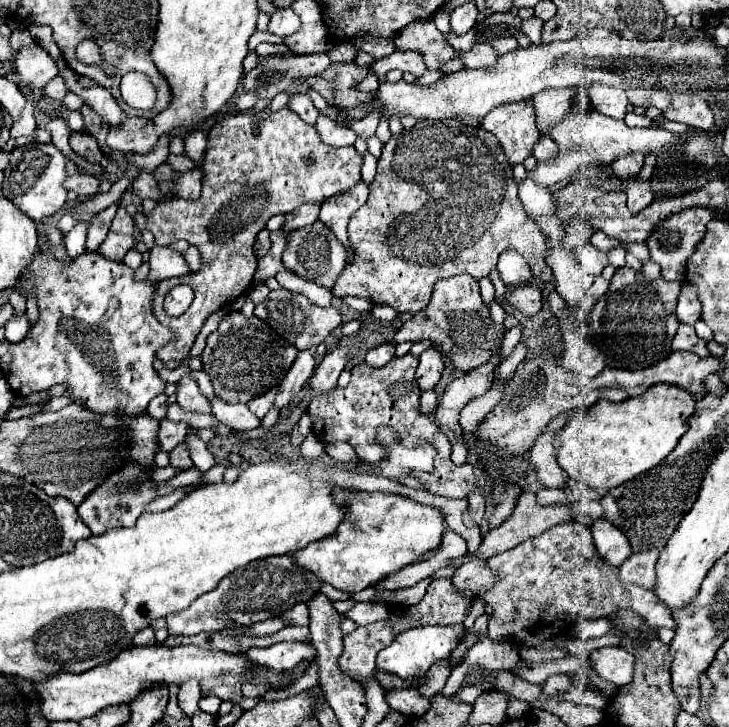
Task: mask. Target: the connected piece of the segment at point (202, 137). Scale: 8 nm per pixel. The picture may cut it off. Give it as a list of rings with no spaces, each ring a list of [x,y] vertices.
[[[195,129],[185,137],[185,153],[191,161],[203,163],[205,157],[205,147],[207,147],[207,131],[205,129]]]

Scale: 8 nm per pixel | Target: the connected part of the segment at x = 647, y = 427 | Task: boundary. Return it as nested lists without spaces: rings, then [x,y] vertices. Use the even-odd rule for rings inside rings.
[[[669,383],[653,385],[641,397],[619,403],[597,401],[587,411],[567,417],[567,423],[555,437],[557,463],[577,483],[609,491],[659,465],[689,429],[687,419],[693,411],[693,395]]]

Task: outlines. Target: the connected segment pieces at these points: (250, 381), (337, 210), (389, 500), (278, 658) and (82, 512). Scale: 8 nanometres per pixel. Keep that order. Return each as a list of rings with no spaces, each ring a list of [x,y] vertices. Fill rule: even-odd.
[[[227,313],[219,327],[207,337],[207,347],[201,355],[203,371],[211,377],[215,395],[227,403],[249,403],[269,389],[277,387],[287,375],[297,357],[297,349],[279,337],[265,321],[245,317],[239,313]]]
[[[361,181],[359,185],[355,185],[355,189],[347,189],[347,193],[339,193],[339,197],[329,197],[327,201],[323,201],[321,211],[319,211],[319,219],[349,249],[349,261],[353,261],[353,249],[351,249],[351,245],[347,241],[347,223],[349,223],[349,217],[361,205],[365,205],[367,195],[369,195],[369,187]]]
[[[337,489],[333,499],[339,507],[347,509],[337,531],[325,539],[313,541],[291,557],[295,565],[311,571],[323,583],[329,583],[339,591],[347,591],[351,595],[363,591],[441,545],[445,521],[441,511],[435,507],[415,503],[409,497],[395,493],[347,493]]]
[[[283,641],[271,647],[253,647],[243,657],[257,667],[267,667],[277,673],[295,669],[301,663],[311,663],[315,659],[315,647],[309,641]]]
[[[127,463],[121,471],[107,477],[107,481],[103,485],[99,485],[99,489],[95,489],[95,493],[91,493],[77,507],[79,517],[91,529],[93,535],[101,535],[101,533],[105,533],[107,529],[113,529],[113,527],[131,527],[131,525],[135,525],[137,517],[145,511],[145,505],[157,497],[157,493],[155,493],[157,485],[147,479],[149,473],[151,473],[149,469],[139,469],[137,465]]]

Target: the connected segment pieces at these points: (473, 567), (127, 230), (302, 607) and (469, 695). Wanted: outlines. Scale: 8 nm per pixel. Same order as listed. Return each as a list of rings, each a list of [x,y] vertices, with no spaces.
[[[477,559],[469,561],[467,565],[461,565],[451,577],[451,581],[457,589],[469,589],[469,591],[475,591],[475,593],[489,589],[495,583],[495,579],[497,577],[489,571],[487,563],[477,561]]]
[[[119,207],[117,215],[115,215],[113,223],[111,223],[111,231],[113,233],[121,233],[121,235],[133,235],[135,233],[135,221],[125,211],[125,207]]]
[[[299,603],[299,605],[293,605],[291,609],[287,609],[285,613],[283,613],[283,617],[281,619],[285,619],[289,625],[309,625],[309,609],[307,609],[307,605],[305,603]]]
[[[465,687],[465,689],[459,689],[459,693],[455,697],[459,697],[461,701],[467,701],[467,703],[473,703],[475,697],[479,697],[482,693],[487,693],[487,689],[483,689],[483,687]]]

